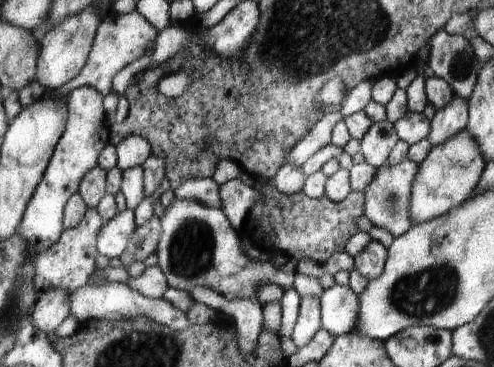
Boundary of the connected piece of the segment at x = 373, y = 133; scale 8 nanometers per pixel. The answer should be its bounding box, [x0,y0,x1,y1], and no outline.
[359,119,398,169]

